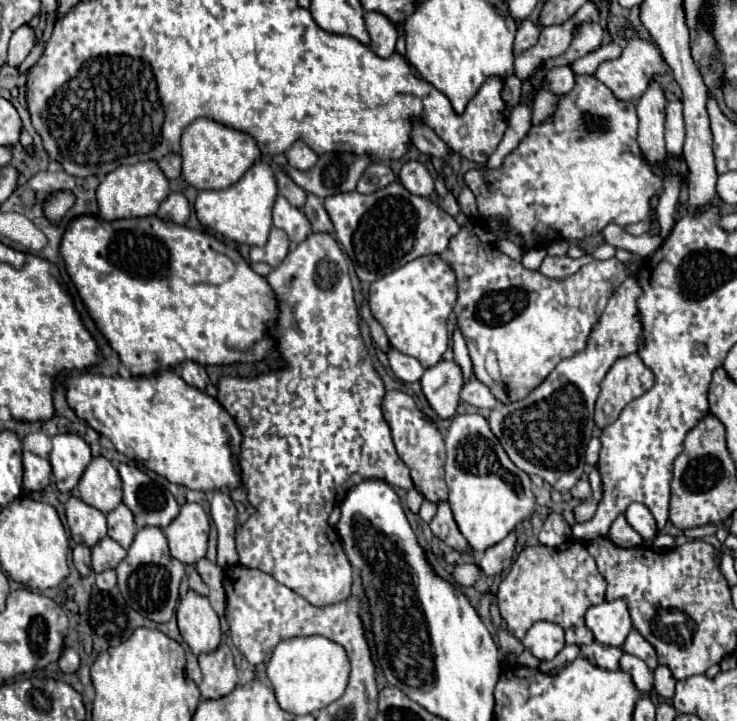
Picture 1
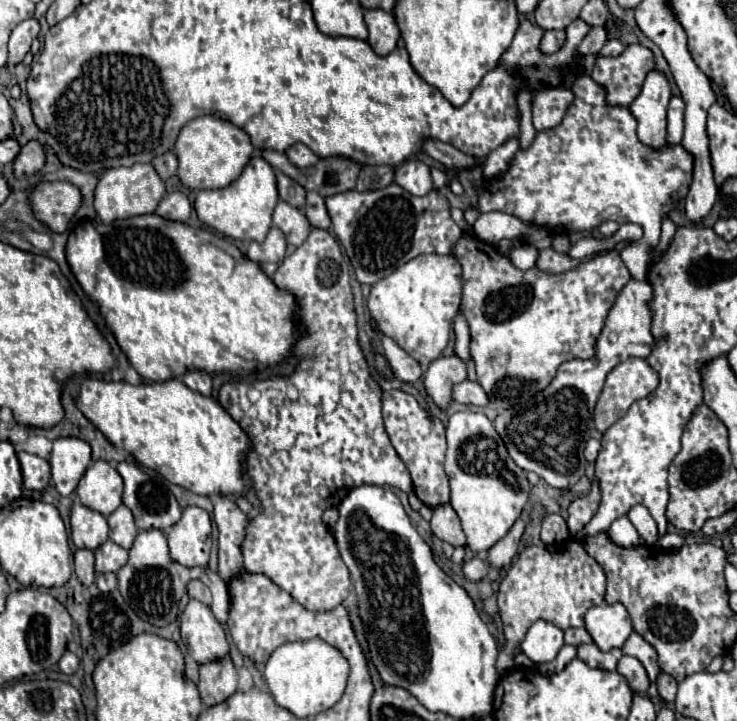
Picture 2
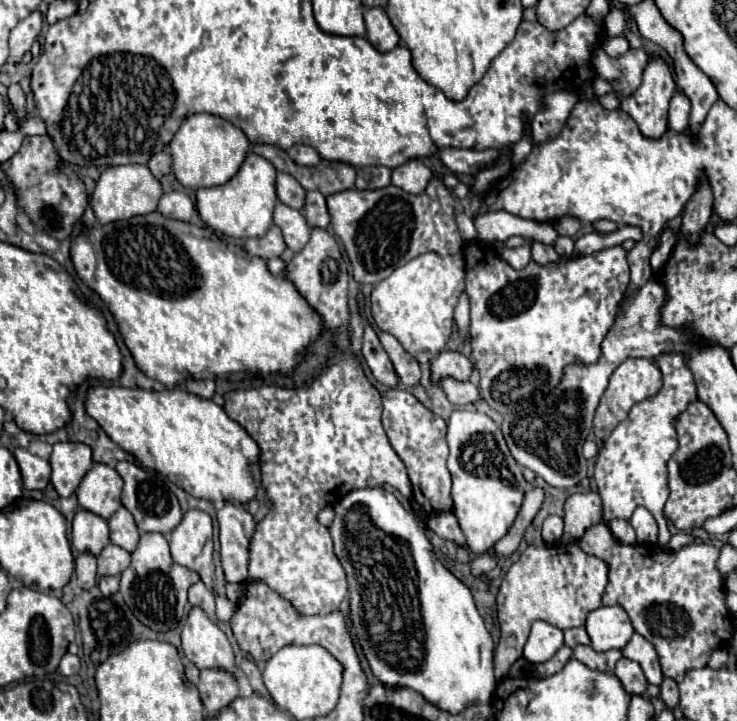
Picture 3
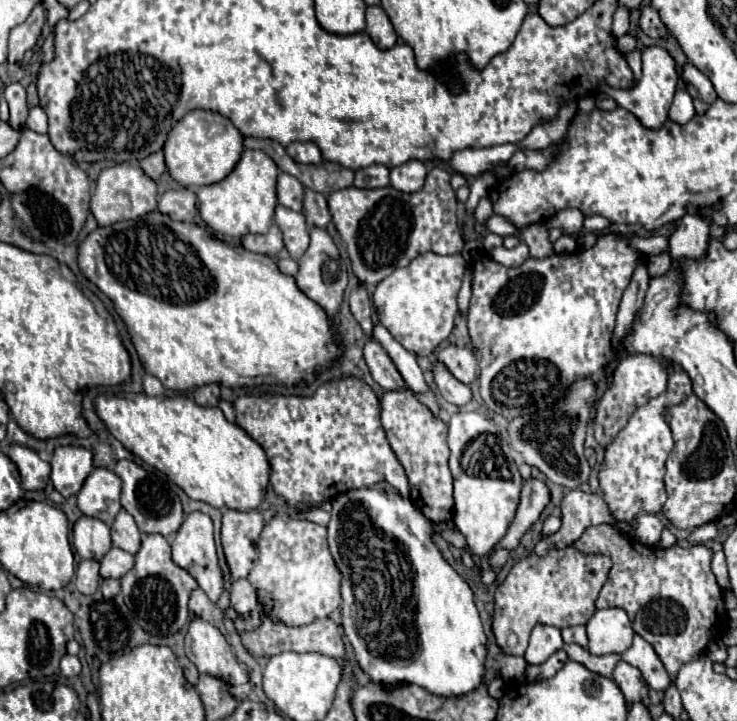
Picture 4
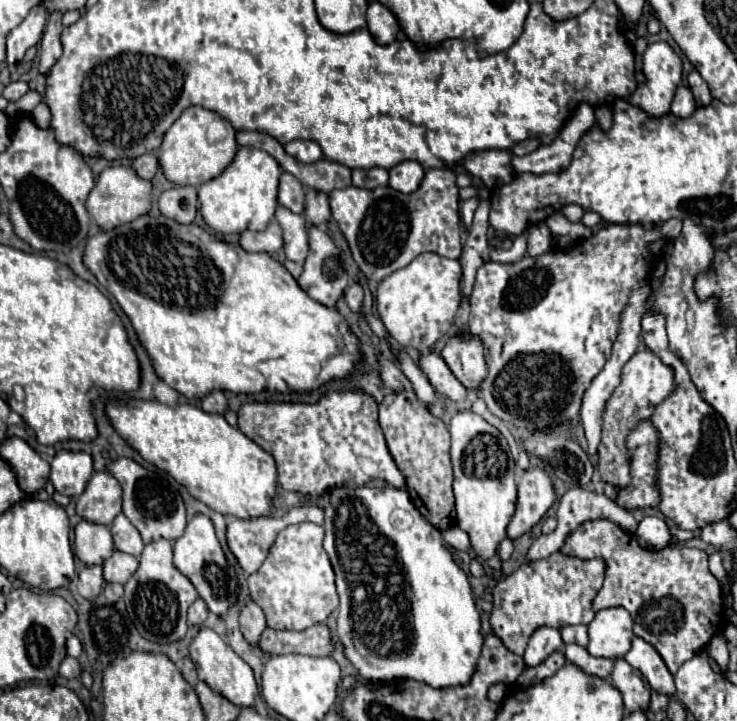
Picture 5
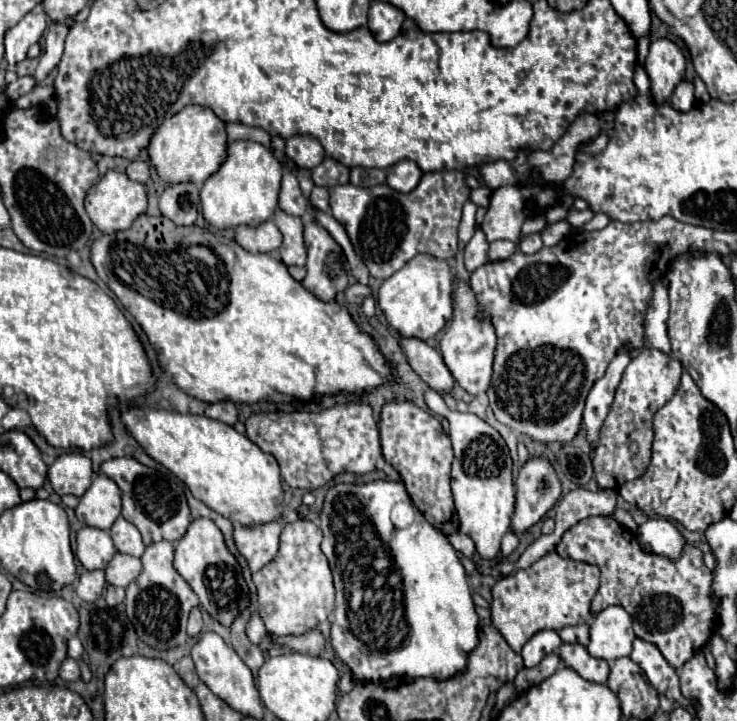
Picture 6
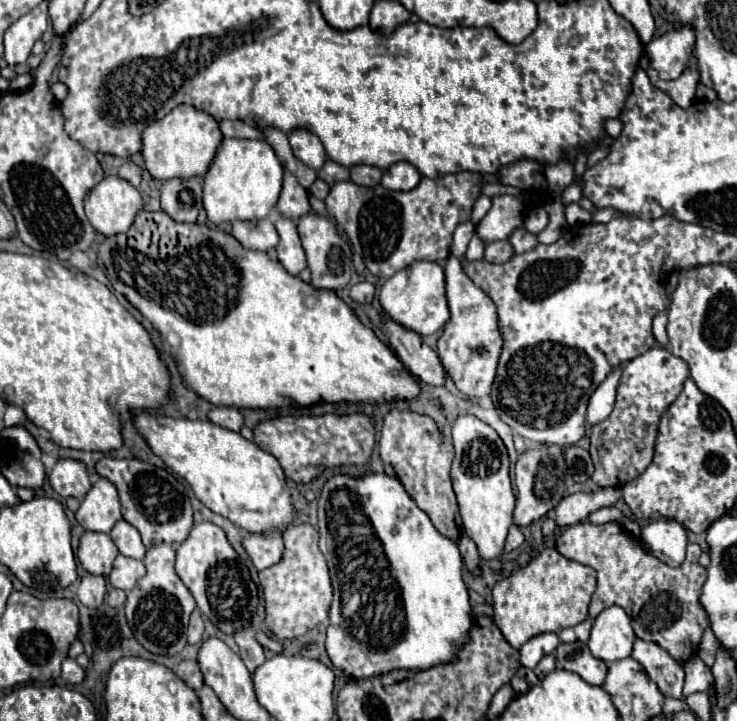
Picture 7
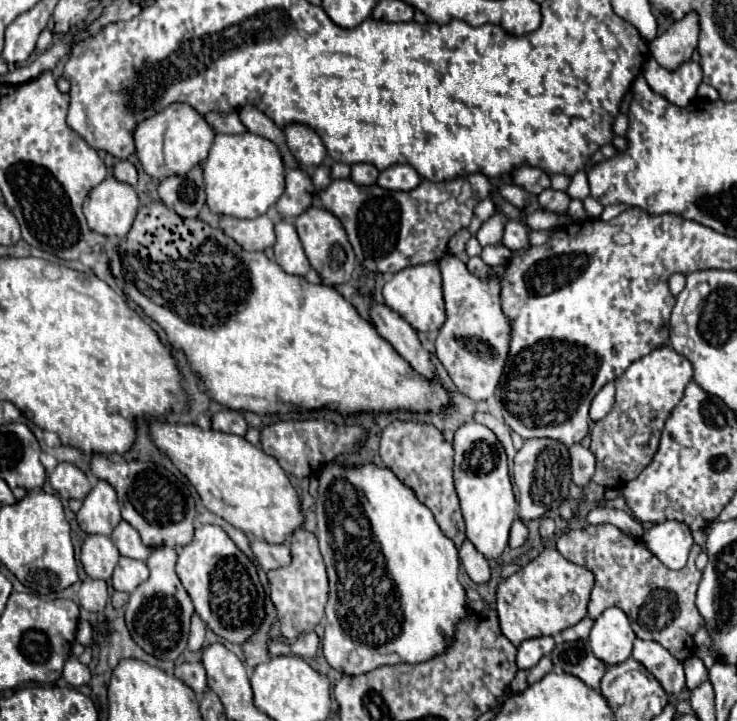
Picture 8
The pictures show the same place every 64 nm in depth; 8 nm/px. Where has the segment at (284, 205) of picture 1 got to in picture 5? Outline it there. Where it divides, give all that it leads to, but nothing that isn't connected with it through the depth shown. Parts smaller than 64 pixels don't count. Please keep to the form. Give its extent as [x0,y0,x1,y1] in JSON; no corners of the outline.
[276,206,308,264]

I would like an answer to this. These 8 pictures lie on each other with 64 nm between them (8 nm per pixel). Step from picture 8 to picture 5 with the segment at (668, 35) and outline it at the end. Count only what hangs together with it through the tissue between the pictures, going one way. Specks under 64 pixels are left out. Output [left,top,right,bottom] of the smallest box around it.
[624,42,682,118]

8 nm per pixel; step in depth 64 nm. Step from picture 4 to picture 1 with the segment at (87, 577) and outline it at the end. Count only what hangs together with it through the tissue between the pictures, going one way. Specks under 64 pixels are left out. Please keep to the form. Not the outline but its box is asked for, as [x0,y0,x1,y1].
[74,544,90,576]

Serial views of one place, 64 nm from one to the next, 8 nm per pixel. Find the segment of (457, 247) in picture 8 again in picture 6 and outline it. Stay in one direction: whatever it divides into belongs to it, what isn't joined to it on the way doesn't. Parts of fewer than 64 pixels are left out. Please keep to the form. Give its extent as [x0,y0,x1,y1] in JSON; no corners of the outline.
[458,202,476,244]

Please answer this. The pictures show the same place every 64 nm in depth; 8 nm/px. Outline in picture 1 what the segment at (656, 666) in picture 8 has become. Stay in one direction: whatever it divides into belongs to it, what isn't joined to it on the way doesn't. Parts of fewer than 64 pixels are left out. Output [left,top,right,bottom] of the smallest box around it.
[622,630,658,670]

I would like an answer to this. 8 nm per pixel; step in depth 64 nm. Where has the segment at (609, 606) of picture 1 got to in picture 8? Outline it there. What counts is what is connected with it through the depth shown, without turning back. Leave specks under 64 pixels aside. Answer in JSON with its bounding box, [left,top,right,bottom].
[588,608,634,666]

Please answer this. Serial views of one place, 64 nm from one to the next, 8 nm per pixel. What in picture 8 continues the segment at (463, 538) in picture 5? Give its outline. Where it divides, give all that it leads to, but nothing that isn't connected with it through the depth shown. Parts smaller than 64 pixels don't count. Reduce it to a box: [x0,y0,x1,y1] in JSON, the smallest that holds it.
[460,540,490,582]

